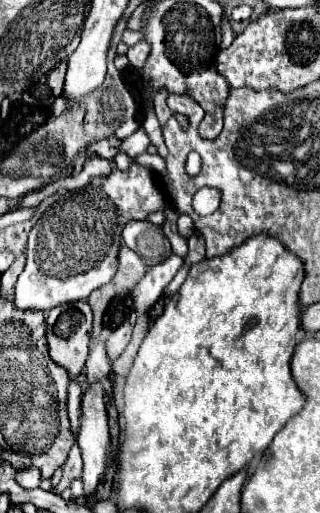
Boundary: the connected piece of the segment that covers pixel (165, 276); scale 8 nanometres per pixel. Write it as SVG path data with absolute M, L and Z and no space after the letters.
M171 255L163 263L153 265L147 271L147 275L141 279L141 283L137 285L137 289L133 293L135 309L137 311L149 309L159 299L163 289L171 283L171 279L175 277L175 273L179 271L181 265L183 265L183 259L179 255Z

